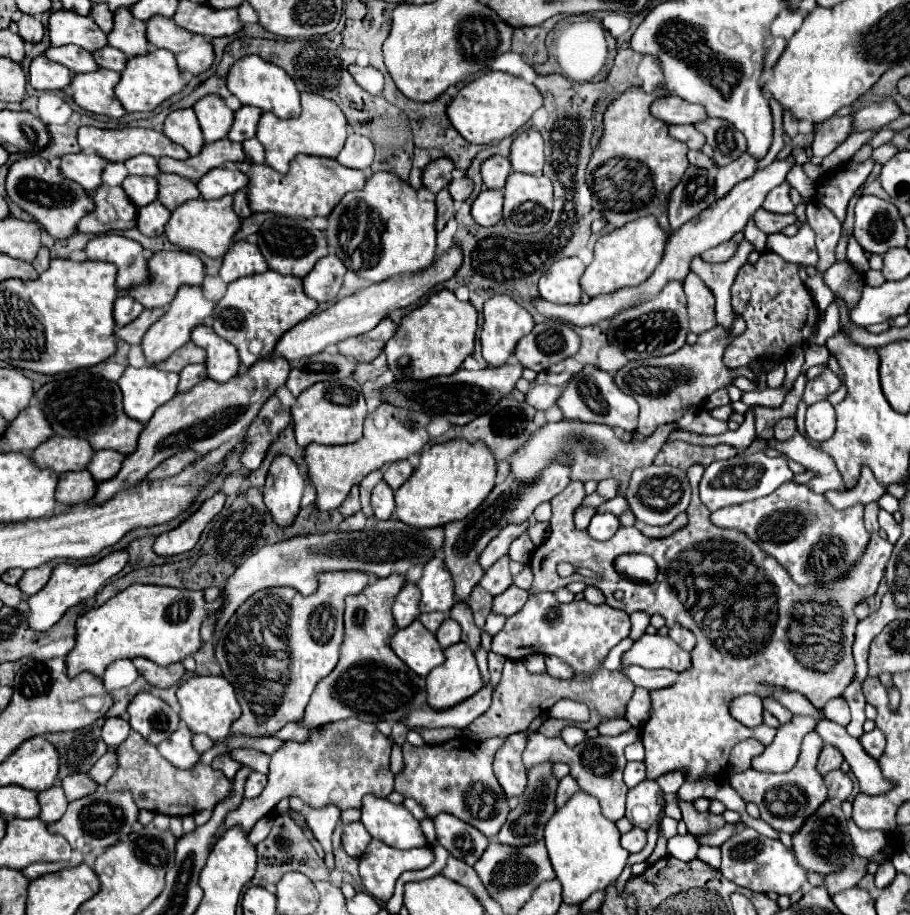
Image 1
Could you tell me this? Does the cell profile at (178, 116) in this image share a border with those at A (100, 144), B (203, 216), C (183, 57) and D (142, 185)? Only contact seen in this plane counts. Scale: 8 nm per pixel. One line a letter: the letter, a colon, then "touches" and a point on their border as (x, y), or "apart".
A: touches (174, 142)
B: apart
C: apart
D: apart

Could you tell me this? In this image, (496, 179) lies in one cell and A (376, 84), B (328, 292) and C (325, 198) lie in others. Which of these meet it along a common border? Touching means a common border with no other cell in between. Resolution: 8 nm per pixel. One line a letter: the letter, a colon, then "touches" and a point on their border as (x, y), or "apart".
A: apart
B: apart
C: apart

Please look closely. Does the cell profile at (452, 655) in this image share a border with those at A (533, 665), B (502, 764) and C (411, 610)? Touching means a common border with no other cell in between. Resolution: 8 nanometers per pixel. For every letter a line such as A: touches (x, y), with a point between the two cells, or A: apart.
A: apart
B: apart
C: apart

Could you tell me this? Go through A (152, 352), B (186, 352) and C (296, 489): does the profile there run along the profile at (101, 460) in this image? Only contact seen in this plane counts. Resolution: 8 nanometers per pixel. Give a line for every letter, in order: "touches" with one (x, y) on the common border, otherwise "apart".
A: apart
B: apart
C: apart

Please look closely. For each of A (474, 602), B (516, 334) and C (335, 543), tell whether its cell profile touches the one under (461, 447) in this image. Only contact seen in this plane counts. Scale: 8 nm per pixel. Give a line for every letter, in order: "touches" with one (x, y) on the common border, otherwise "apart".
A: apart
B: apart
C: touches (415, 527)

